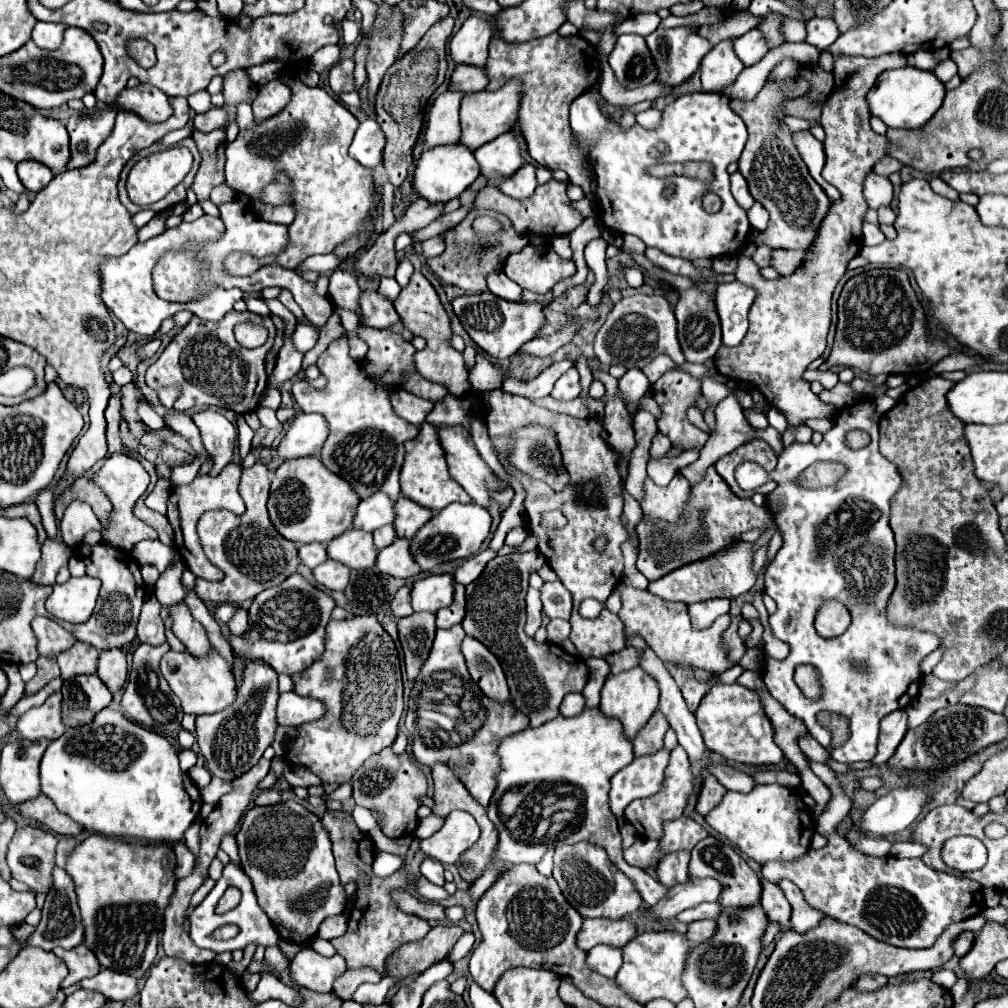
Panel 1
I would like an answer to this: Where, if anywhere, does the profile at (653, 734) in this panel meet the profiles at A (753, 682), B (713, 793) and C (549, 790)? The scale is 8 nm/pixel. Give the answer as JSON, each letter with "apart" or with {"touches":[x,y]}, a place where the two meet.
{"A":"apart","B":"apart","C":{"touches":[633,748]}}

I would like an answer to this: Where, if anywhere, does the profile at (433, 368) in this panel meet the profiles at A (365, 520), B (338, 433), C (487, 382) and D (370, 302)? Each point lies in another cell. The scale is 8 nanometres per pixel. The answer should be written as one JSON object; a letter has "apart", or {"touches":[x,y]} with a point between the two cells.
{"A":"apart","B":{"touches":[427,378]},"C":{"touches":[470,381]},"D":{"touches":[396,311]}}

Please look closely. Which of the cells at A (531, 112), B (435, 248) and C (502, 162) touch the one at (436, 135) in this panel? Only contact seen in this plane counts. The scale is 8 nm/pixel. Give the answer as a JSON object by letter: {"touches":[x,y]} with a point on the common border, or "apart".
{"A":"apart","B":"apart","C":"apart"}

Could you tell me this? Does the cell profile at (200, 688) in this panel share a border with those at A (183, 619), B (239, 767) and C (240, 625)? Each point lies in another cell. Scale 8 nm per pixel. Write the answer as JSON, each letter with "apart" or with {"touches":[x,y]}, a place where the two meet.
{"A":{"touches":[199,656]},"B":{"touches":[222,709]},"C":"apart"}

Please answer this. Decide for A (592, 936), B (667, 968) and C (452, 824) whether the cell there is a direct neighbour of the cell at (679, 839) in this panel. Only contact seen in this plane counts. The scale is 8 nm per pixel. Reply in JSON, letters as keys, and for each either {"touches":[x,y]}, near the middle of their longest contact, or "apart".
{"A":"apart","B":"apart","C":"apart"}

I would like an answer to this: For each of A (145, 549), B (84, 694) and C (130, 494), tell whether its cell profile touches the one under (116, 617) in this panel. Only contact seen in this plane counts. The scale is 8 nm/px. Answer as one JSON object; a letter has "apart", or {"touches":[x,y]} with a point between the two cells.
{"A":{"touches":[135,559]},"B":"apart","C":{"touches":[116,547]}}

